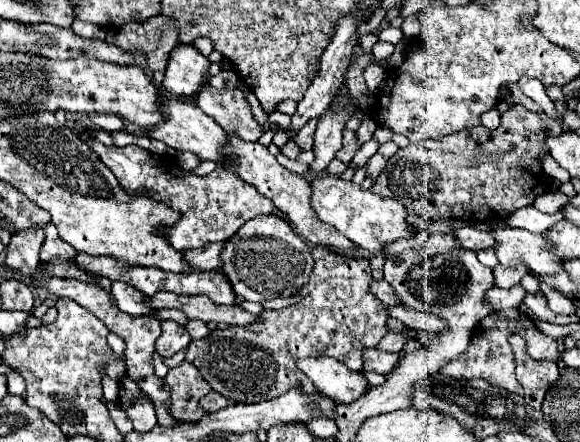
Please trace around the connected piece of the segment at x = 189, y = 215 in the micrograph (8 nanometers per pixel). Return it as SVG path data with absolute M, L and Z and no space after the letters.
M90 142L90 148L98 154L98 158L112 168L114 176L118 178L120 186L126 192L136 192L138 188L146 188L154 192L154 200L160 200L172 210L182 212L182 218L172 228L166 228L166 238L176 250L192 250L202 248L210 242L228 240L238 232L238 228L260 214L274 214L274 204L262 196L254 186L240 180L240 176L226 172L226 168L216 168L208 176L196 176L192 172L182 170L176 166L174 160L168 156L152 154L136 144L124 146L124 148L106 148L100 142Z

